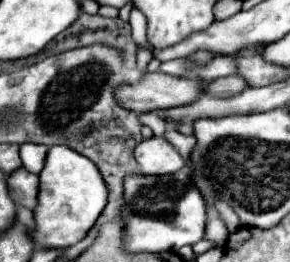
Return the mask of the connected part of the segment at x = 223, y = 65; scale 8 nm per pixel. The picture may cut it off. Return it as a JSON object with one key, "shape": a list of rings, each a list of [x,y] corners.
{"shape":[[[217,57],[213,59],[207,67],[197,67],[193,69],[201,81],[211,81],[217,77],[225,77],[225,75],[233,75],[235,73],[235,65],[231,57]]]}

